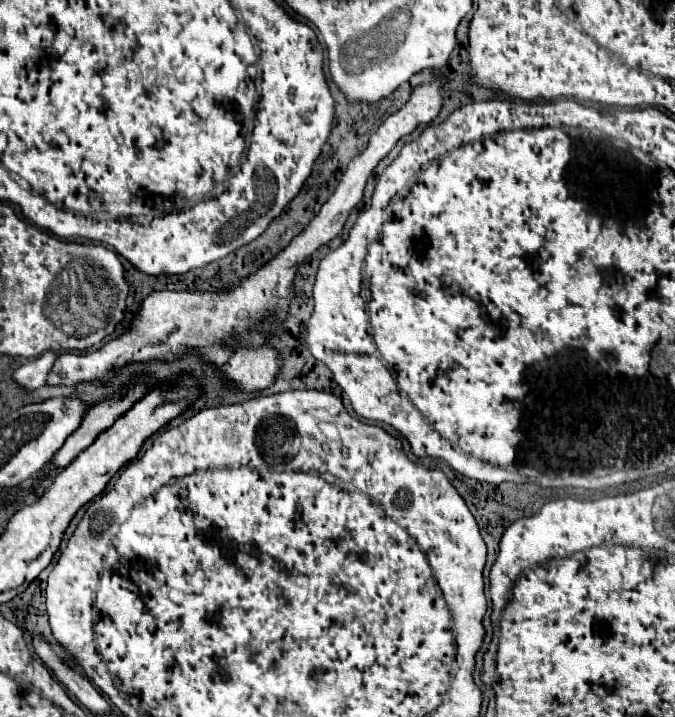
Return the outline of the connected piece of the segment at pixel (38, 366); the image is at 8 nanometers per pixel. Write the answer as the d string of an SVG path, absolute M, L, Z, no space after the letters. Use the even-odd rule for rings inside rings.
M45 352L45 354L41 354L39 358L27 362L25 366L21 366L21 368L15 372L15 380L17 380L25 390L35 390L35 388L45 386L45 384L47 384L47 376L51 374L53 364L55 364L57 358L59 358L59 354L55 354L55 352Z

